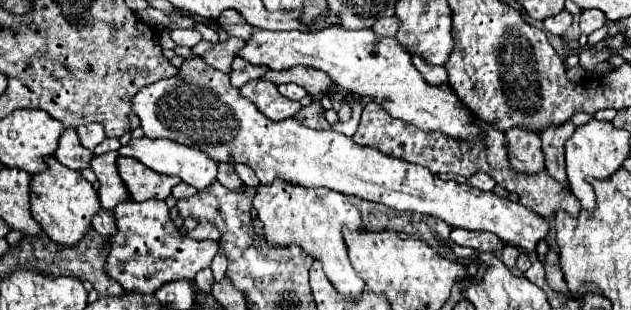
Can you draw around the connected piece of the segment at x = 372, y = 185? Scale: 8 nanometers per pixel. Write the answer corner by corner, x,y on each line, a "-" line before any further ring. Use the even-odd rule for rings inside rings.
192,57
186,65
188,69
182,67
180,75
142,87
138,95
132,97
132,111
138,115
146,137
172,139
180,145
198,147
216,163
244,163
256,173
260,185
272,185
274,179
282,179
284,183
302,187
326,187
344,195
388,205
396,211
432,215
444,219
450,227
490,231
526,251
534,251
536,243
548,233
550,225
546,219
534,215
520,203
494,195
492,191
488,193
468,187
466,183
442,181
438,175
416,163
384,155
372,147
360,147
352,137
332,129
308,129
294,117
274,123
230,85
228,75
208,67
202,57
-
184,83
192,83
198,87
196,91
208,95
198,97
192,89
178,93

